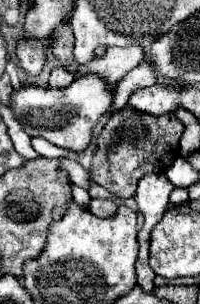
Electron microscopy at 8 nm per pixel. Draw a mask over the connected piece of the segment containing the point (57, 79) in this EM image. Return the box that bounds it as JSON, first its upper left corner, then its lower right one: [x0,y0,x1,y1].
[48,66,74,88]

